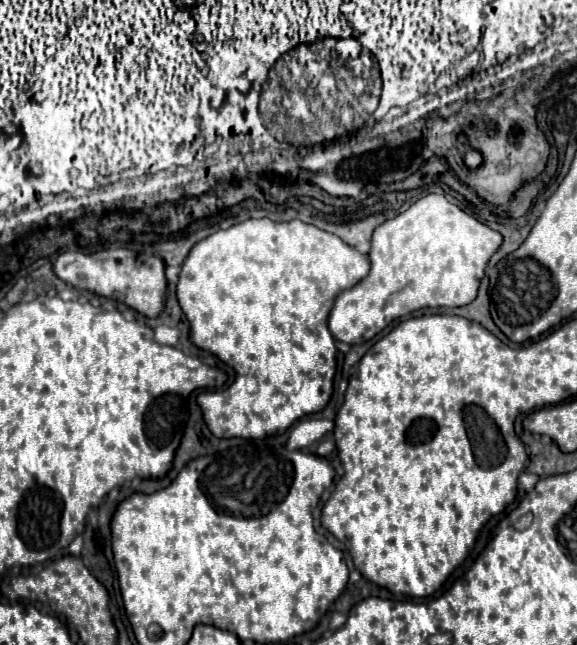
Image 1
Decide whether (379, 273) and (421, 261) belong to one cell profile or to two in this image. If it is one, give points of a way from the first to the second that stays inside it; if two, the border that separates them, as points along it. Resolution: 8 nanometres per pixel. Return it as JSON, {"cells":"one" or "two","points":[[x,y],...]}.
{"cells":"one","points":[[402,254]]}

